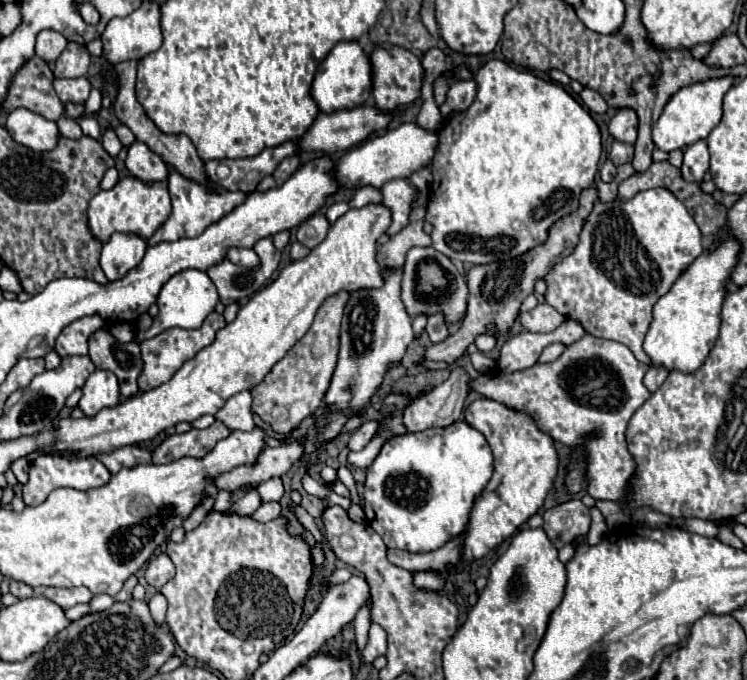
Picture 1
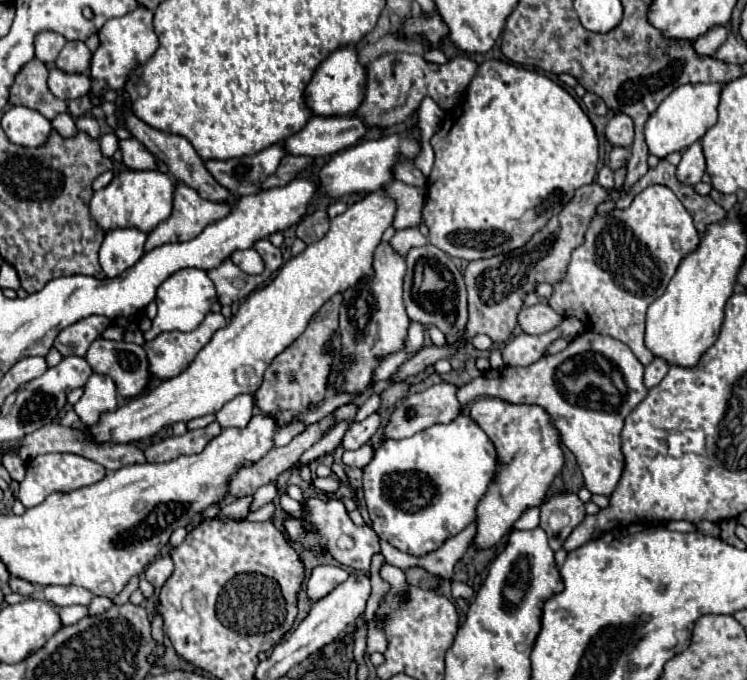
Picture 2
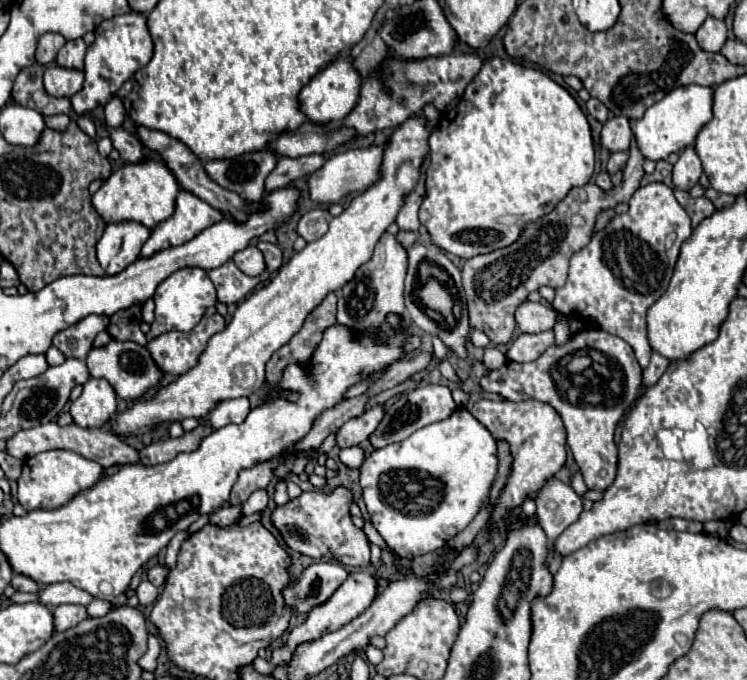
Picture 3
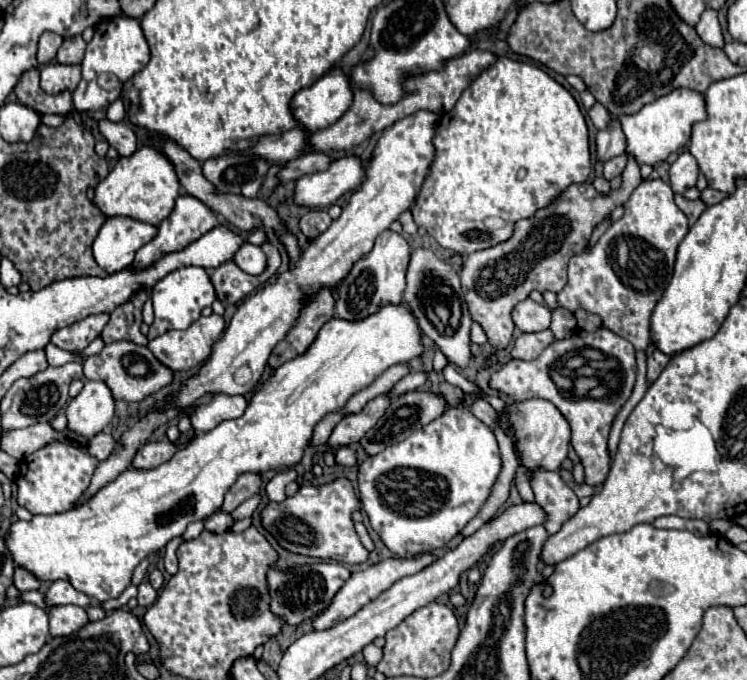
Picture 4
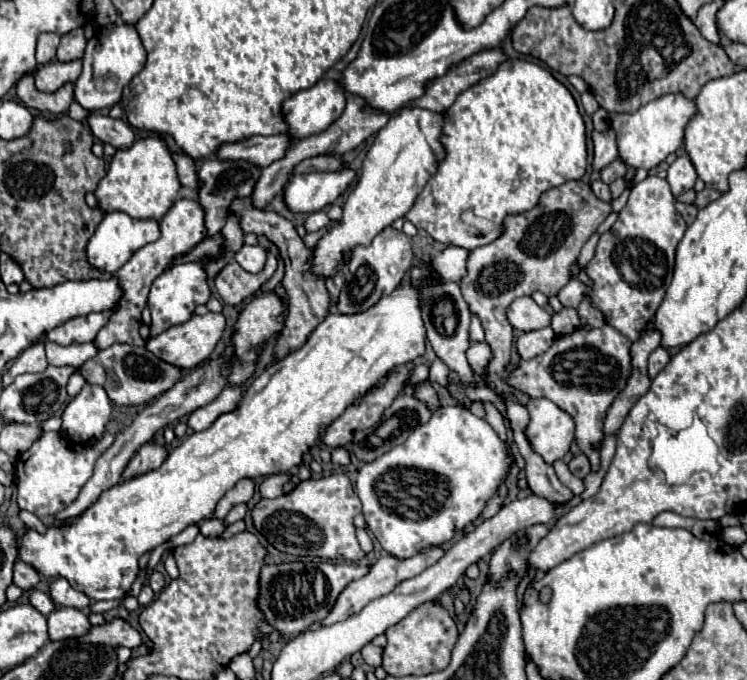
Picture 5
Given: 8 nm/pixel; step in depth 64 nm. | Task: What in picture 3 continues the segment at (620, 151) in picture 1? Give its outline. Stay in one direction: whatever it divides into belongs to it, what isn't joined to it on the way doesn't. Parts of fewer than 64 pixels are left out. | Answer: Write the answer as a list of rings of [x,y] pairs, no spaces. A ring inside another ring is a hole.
[[[612,152],[610,160],[608,160],[608,172],[614,174],[614,172],[622,170],[624,164],[626,164],[626,160],[628,160],[628,152]]]

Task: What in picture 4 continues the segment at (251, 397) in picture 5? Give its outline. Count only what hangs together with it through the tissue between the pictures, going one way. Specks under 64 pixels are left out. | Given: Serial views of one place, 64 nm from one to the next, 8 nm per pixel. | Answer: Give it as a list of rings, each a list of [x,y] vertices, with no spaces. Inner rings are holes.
[[[406,304],[384,306],[362,322],[346,322],[334,318],[322,326],[314,344],[306,354],[282,364],[260,386],[260,390],[248,402],[242,418],[226,420],[214,430],[192,438],[188,448],[178,450],[172,460],[150,468],[138,470],[128,466],[118,478],[102,486],[92,498],[80,498],[70,510],[60,514],[36,514],[32,520],[16,520],[6,532],[6,548],[10,550],[14,564],[32,572],[42,582],[66,580],[76,590],[88,594],[98,602],[118,598],[132,580],[134,568],[150,554],[162,550],[168,540],[182,536],[186,526],[194,520],[206,520],[222,508],[224,494],[236,482],[242,472],[266,472],[270,468],[290,468],[300,462],[304,448],[310,442],[314,426],[328,414],[340,410],[348,398],[362,388],[370,386],[386,368],[402,362],[410,362],[422,354],[420,328]]]

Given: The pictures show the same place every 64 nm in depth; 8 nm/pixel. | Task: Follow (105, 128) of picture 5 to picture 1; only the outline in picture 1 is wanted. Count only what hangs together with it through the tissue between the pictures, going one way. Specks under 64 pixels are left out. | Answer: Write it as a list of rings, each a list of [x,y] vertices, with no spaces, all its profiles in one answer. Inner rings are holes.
[[[134,142],[130,146],[128,158],[126,158],[126,168],[130,170],[130,174],[134,178],[138,178],[138,180],[142,180],[146,184],[166,182],[168,180],[166,162],[142,142]]]

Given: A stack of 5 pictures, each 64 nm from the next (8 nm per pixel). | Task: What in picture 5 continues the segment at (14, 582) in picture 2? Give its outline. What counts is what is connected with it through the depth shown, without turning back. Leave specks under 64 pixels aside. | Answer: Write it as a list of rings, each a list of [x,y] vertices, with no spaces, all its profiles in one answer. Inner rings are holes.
[[[18,560],[14,564],[14,584],[22,590],[32,590],[34,588],[34,568]]]

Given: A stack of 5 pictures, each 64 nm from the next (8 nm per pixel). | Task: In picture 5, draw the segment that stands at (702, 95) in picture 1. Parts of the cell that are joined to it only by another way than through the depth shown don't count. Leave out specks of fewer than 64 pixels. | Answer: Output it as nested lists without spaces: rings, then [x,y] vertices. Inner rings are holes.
[[[666,94],[642,106],[632,114],[616,114],[612,116],[612,128],[618,134],[618,150],[620,158],[632,168],[654,168],[668,154],[676,152],[684,144],[684,130],[688,122],[696,116],[696,102],[684,94]]]

